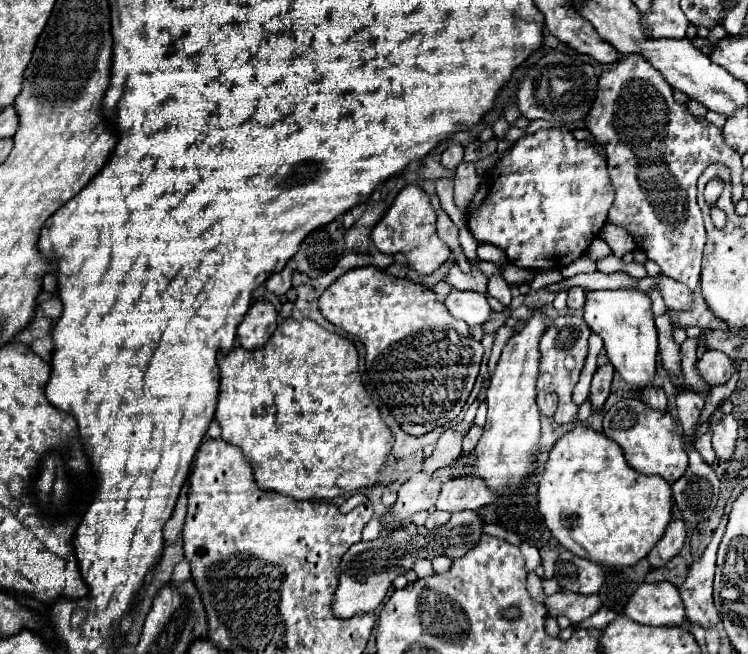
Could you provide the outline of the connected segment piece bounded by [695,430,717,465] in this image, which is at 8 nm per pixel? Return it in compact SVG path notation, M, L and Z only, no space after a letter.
M708 430L704 435L699 437L695 442L695 448L701 454L704 461L712 465L716 460L716 454L712 448L712 433Z

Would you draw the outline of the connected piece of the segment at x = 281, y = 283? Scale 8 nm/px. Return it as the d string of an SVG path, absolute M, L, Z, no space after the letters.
M288 266L282 272L276 272L266 280L266 290L274 292L276 296L286 294L290 288L292 288L292 270Z

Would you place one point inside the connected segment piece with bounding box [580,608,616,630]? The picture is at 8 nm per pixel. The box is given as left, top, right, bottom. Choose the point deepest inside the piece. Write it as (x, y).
(604, 617)

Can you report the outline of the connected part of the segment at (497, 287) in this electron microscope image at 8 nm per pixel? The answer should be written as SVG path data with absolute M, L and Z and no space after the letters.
M500 272L492 274L492 278L490 278L490 284L488 284L488 296L494 296L494 298L498 298L504 306L510 306L510 300L512 300L510 286L508 286L508 282L502 278Z

